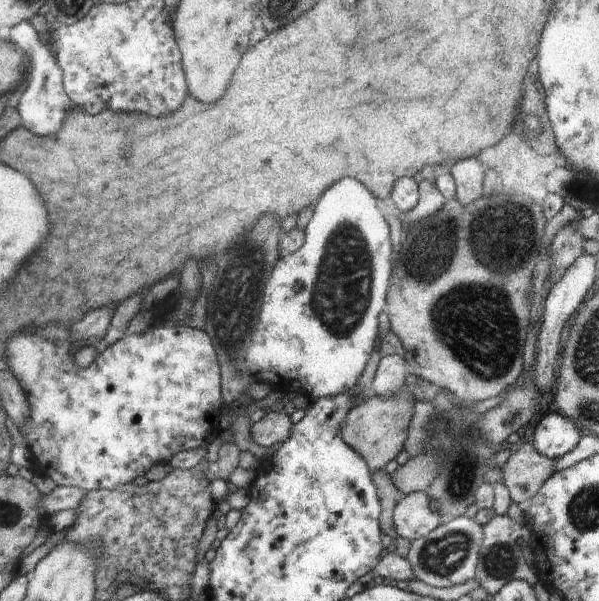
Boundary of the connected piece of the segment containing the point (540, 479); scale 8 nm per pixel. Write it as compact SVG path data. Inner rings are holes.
M523 443L502 469L512 502L524 507L555 472L555 460L540 454L532 443Z

